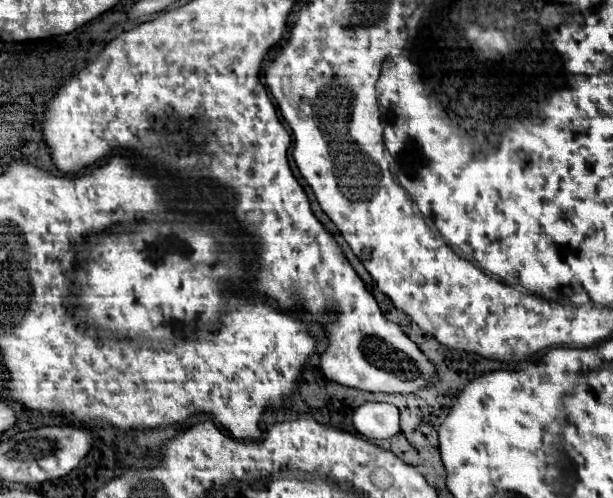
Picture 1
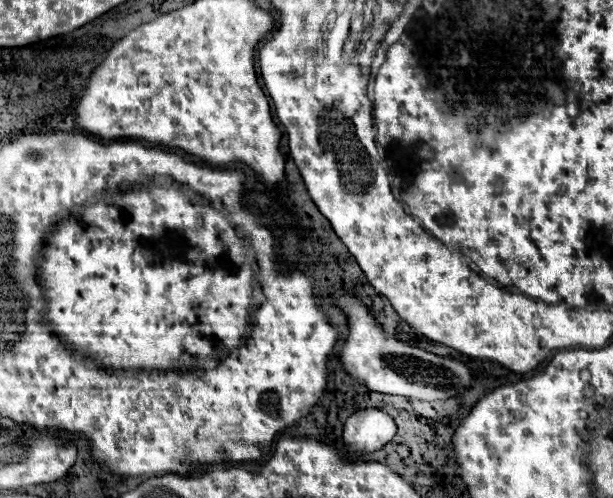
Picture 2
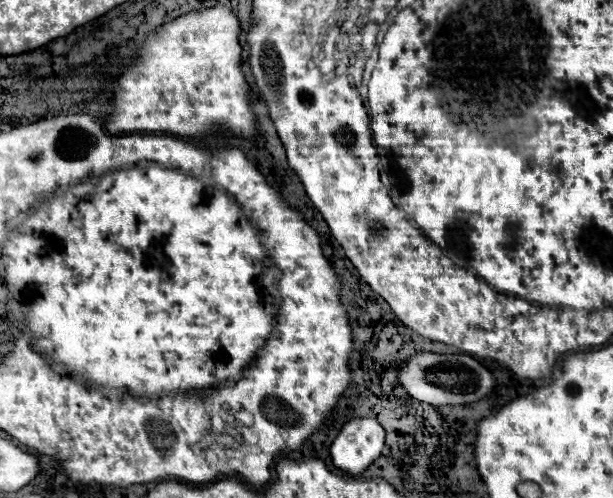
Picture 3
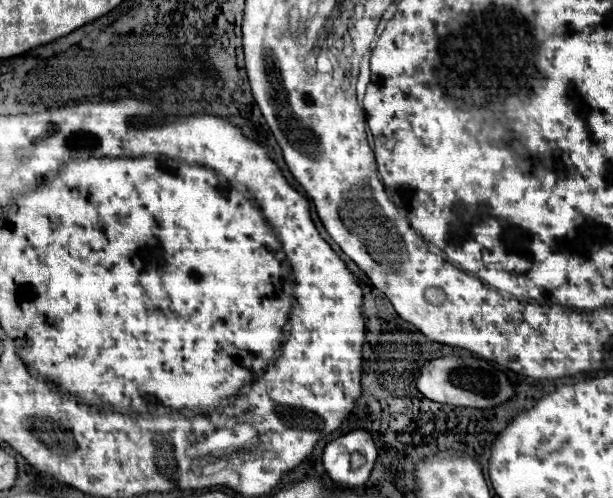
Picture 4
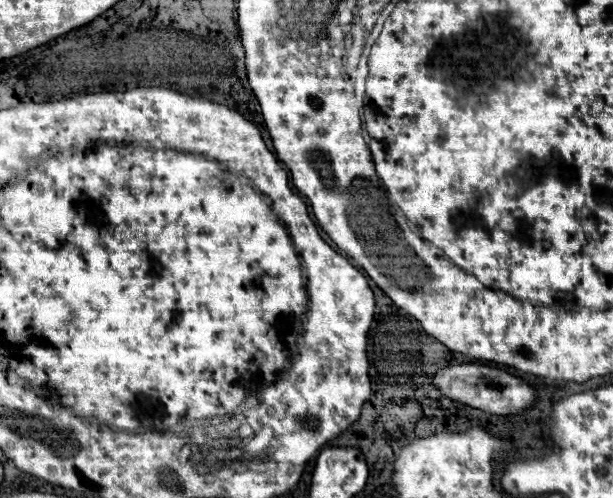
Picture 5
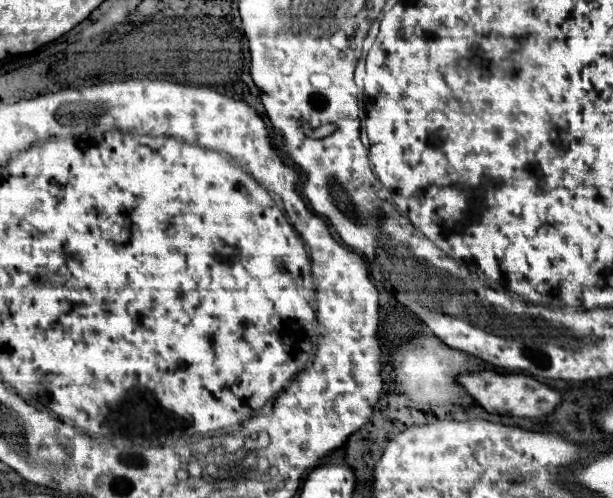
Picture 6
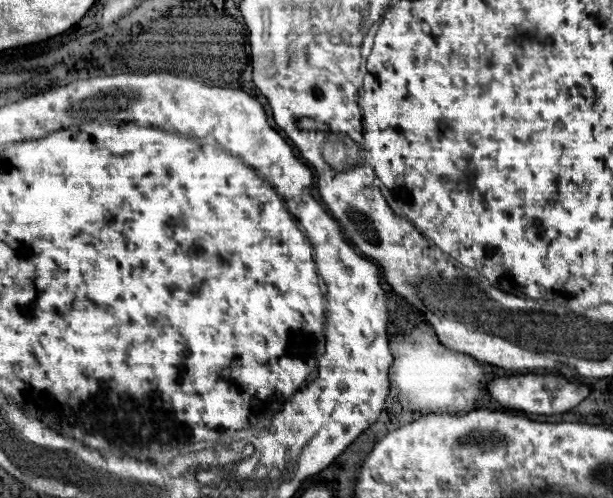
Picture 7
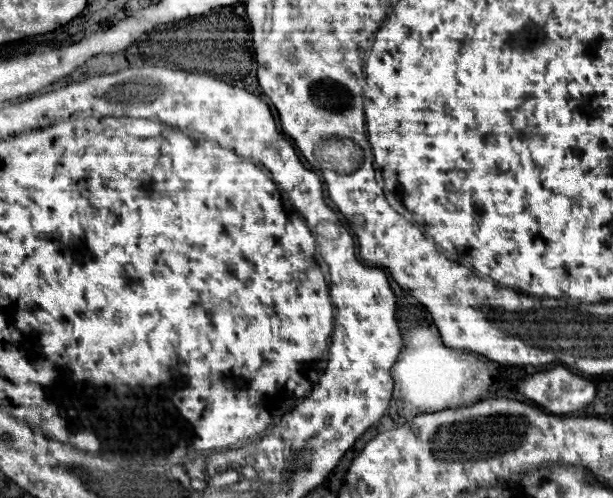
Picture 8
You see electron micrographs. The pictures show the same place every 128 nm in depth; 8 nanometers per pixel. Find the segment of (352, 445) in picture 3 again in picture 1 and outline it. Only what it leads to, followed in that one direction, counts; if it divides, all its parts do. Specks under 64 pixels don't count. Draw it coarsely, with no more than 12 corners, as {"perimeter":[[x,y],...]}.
{"perimeter":[[392,404],[360,406],[352,424],[366,438],[398,434],[398,410]]}

